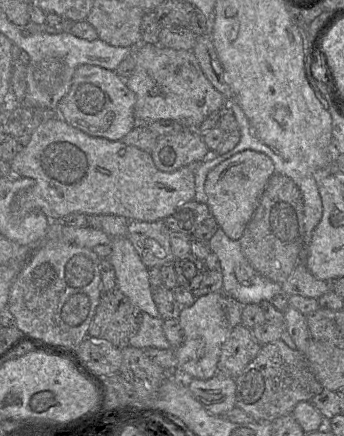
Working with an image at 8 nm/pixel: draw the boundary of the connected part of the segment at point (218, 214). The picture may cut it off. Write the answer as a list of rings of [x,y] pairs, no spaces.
[[[243,150],[215,166],[205,180],[207,205],[219,227],[232,240],[240,240],[266,185],[275,173],[272,159],[262,152]]]

